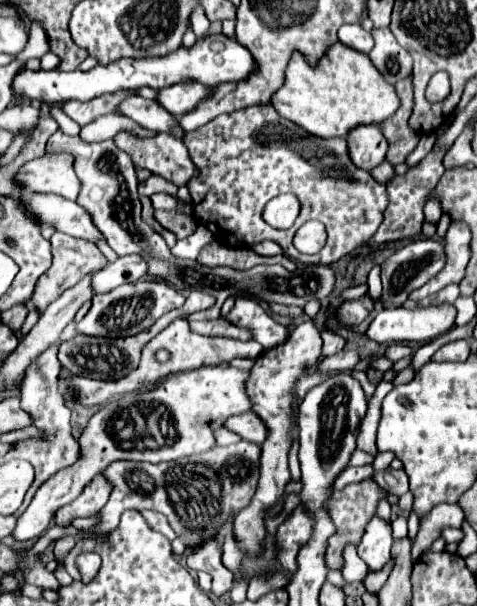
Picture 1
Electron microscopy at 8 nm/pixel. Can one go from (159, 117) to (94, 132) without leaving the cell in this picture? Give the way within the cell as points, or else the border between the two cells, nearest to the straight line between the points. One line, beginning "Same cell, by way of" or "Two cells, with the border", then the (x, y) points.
Two cells, with the border (118, 113), (119, 115), (131, 118), (134, 122), (136, 122), (136, 124), (139, 124), (143, 129), (145, 129), (145, 131), (153, 130), (157, 133)

